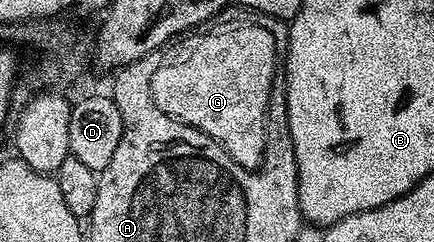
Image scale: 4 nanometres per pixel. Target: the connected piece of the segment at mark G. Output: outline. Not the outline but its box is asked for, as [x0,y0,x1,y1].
[151,24,277,171]

